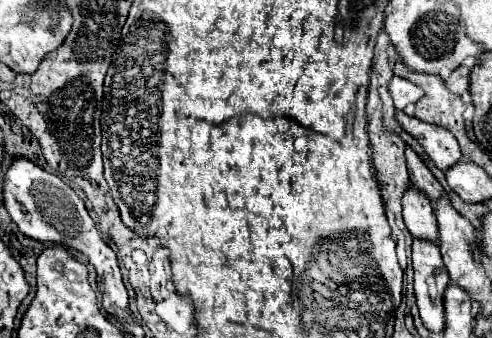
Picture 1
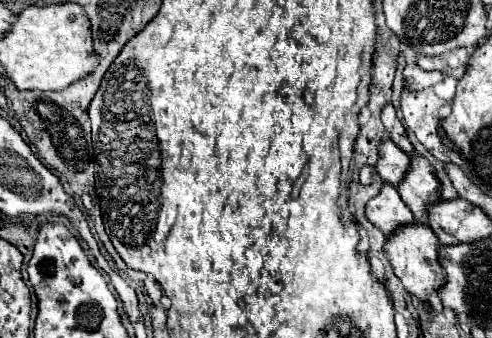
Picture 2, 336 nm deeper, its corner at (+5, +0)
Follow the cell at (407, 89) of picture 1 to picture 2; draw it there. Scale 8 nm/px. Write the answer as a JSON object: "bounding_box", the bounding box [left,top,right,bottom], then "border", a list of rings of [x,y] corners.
{"bounding_box":[404,64,444,90],"border":[[[408,64],[404,68],[404,86],[408,90],[424,90],[434,86],[436,82],[440,82],[444,76],[440,72],[426,72],[422,68],[418,68],[416,64]]]}

